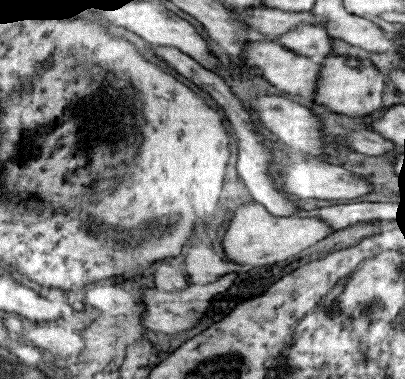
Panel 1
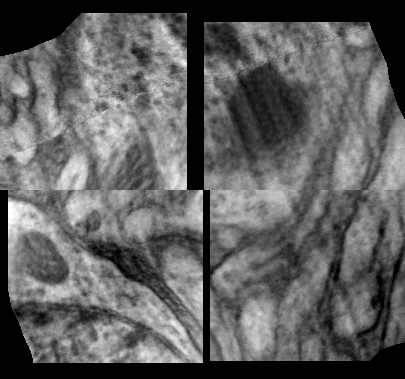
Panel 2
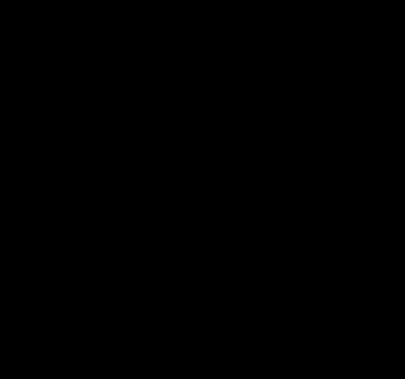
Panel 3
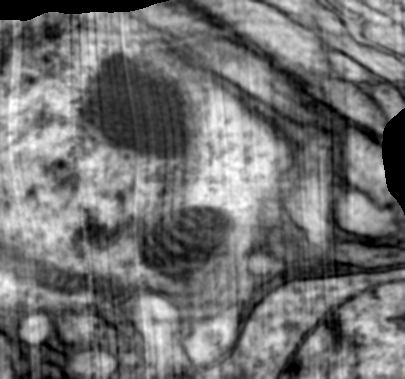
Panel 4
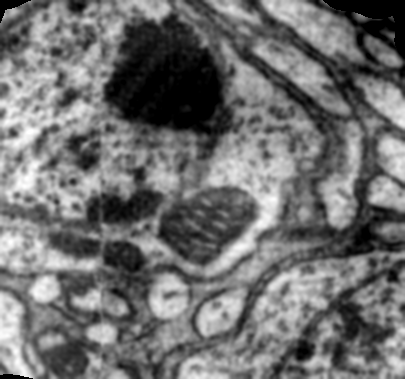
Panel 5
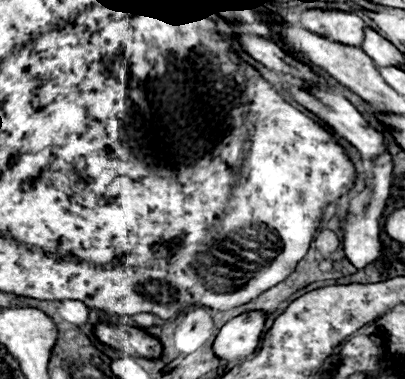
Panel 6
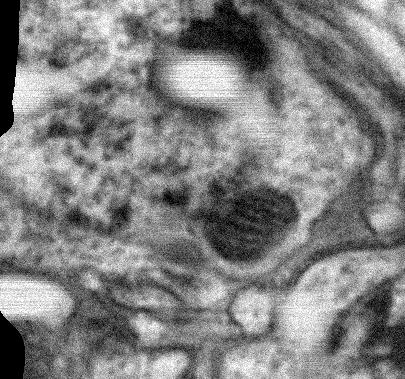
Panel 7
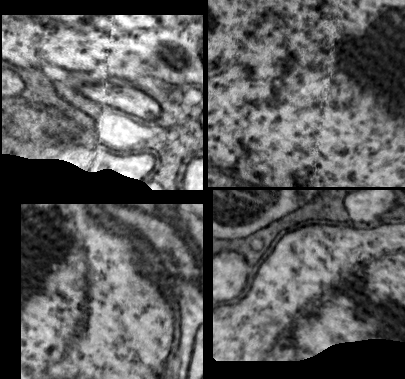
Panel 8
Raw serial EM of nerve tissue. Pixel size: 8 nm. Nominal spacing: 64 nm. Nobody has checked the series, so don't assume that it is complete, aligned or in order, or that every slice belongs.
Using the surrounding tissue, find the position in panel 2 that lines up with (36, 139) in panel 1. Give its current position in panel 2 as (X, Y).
(225, 43)

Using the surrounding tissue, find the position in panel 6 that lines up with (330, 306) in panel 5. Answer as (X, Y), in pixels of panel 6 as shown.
(355, 330)

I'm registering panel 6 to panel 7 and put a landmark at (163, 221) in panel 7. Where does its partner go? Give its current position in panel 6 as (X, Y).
(159, 265)

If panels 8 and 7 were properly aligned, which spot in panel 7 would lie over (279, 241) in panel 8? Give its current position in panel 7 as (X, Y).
(300, 276)

